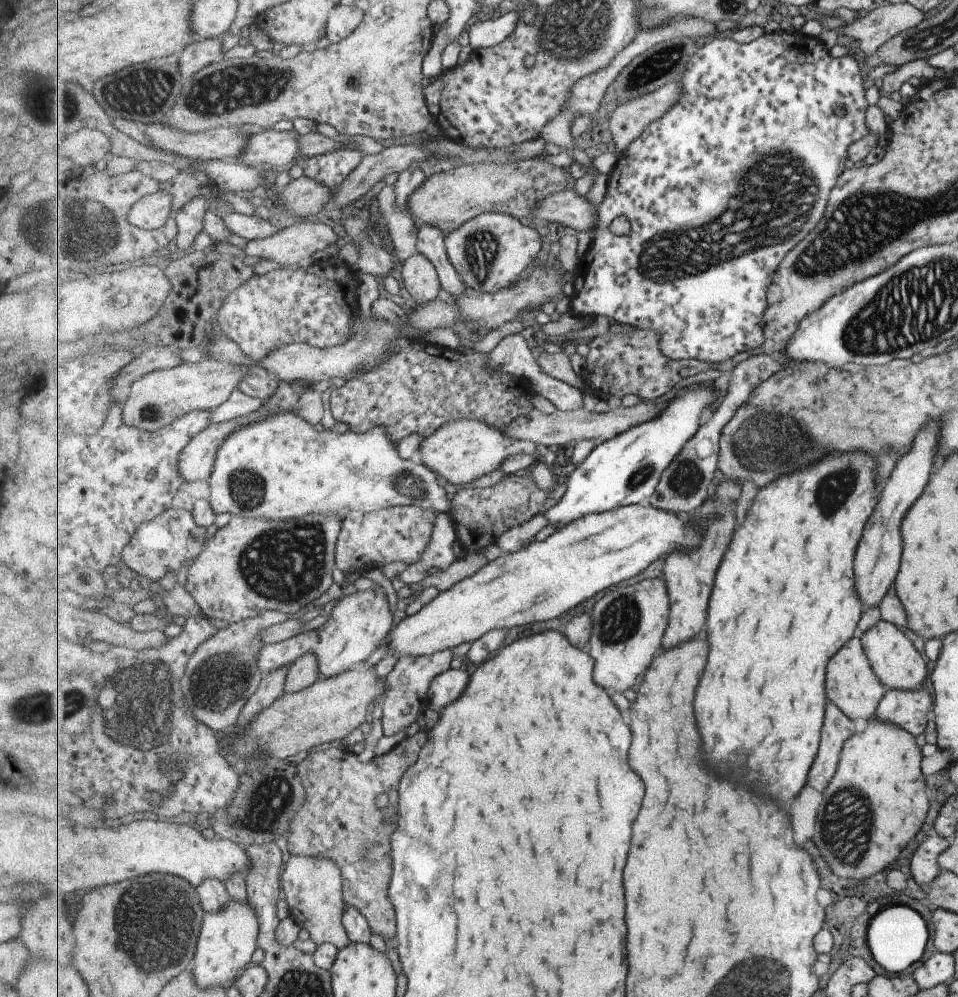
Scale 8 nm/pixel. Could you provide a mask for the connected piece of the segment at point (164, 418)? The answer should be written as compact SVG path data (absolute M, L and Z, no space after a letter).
M203 358L198 363L183 363L172 369L161 369L135 381L124 404L127 426L155 432L195 410L213 410L229 400L229 394L246 378L247 369Z

